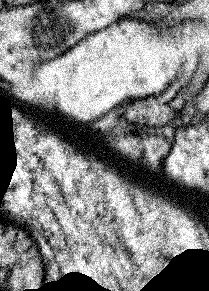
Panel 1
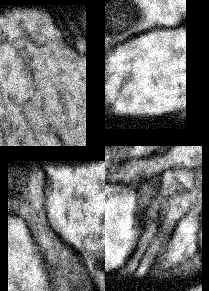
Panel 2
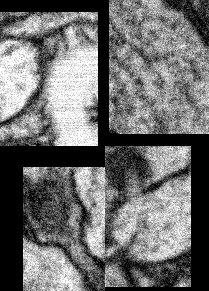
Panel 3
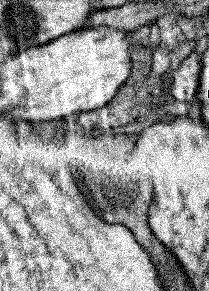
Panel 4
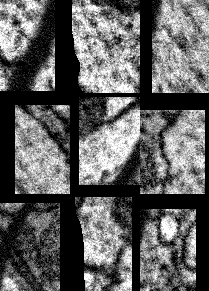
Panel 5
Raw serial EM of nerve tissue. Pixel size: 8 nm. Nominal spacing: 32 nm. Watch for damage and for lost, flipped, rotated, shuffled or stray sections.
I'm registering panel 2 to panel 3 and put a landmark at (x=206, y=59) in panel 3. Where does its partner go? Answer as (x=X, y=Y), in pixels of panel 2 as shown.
(x=54, y=43)

